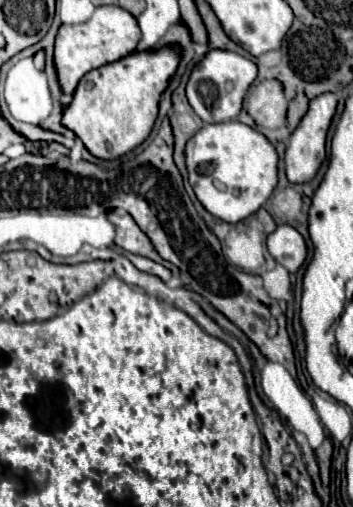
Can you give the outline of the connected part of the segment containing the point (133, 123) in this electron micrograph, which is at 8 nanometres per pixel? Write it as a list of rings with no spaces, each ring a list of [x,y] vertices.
[[[166,46],[156,52],[132,52],[118,62],[88,72],[80,80],[72,102],[64,108],[62,126],[72,130],[86,150],[100,160],[116,160],[128,154],[148,138],[158,116],[160,94],[176,72],[178,60],[180,48]]]

